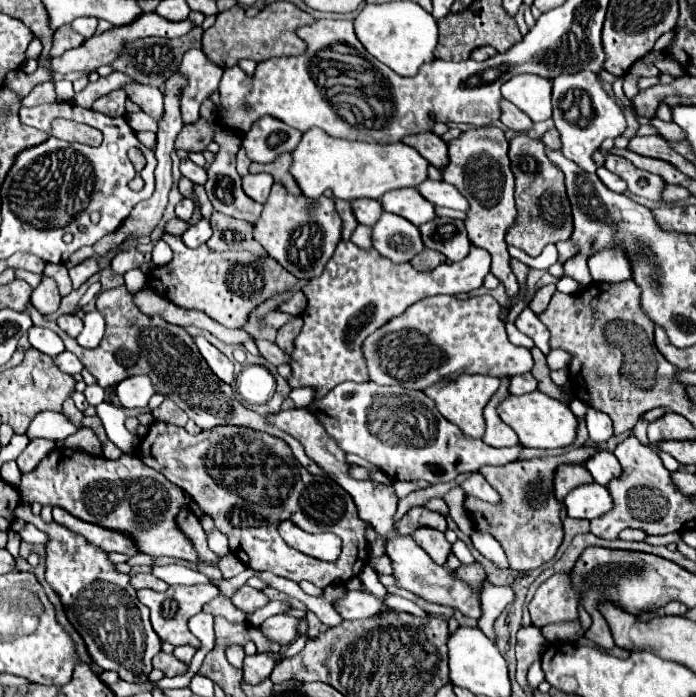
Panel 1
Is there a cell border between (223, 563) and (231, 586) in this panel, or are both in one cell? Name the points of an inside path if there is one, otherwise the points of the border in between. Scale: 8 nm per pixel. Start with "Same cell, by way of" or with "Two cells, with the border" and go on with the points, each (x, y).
Two cells, with the border (224, 579), (236, 577), (238, 574)

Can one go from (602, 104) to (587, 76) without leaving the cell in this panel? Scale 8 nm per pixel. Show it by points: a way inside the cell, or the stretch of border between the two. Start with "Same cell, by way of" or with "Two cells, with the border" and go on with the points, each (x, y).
Same cell, by way of (595, 90)

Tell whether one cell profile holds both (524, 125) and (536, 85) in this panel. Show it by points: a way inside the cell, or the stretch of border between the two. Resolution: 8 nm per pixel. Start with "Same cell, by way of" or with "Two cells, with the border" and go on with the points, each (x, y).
Two cells, with the border (503, 97), (512, 102), (522, 112), (525, 112), (533, 123)

